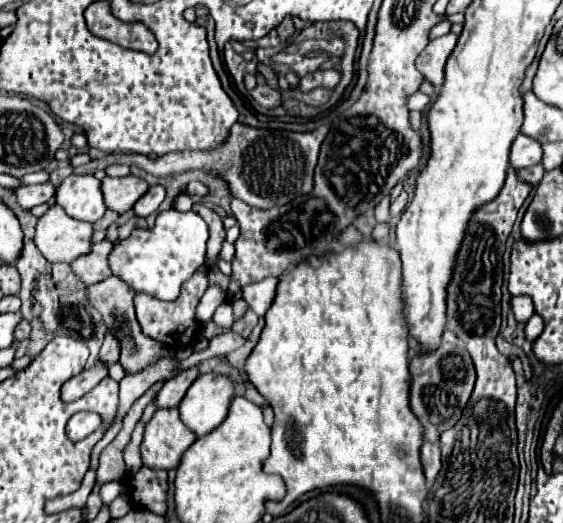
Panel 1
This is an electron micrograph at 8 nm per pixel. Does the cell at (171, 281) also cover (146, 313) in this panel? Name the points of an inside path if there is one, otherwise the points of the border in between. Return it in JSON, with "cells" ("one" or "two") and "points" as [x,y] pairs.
{"cells":"two","points":[[138,293],[146,292],[164,301],[175,301],[180,296],[183,282],[191,278],[199,266],[206,264]]}

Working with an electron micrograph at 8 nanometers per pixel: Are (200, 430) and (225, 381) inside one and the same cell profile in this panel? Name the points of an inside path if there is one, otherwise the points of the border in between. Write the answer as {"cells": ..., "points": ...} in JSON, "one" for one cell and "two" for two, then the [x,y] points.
{"cells":"one","points":[[212,404]]}

